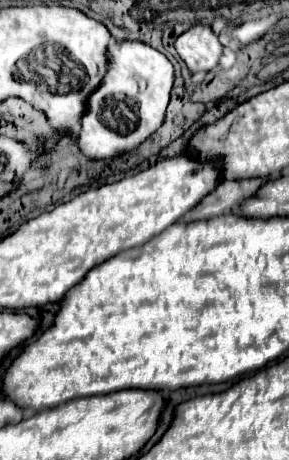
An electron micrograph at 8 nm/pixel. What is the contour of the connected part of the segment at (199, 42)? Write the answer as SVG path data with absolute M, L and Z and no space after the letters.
M195 24L185 30L175 40L175 48L191 72L215 68L223 50L219 38L207 24Z

